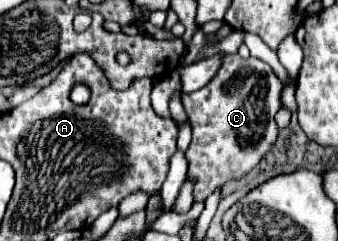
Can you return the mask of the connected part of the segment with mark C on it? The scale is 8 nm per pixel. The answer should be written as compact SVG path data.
M224 58L216 76L200 88L200 92L182 96L184 110L192 124L192 142L186 158L190 164L188 176L196 180L196 202L204 202L218 186L250 172L272 148L278 136L274 116L282 106L280 94L282 82L262 60Z

